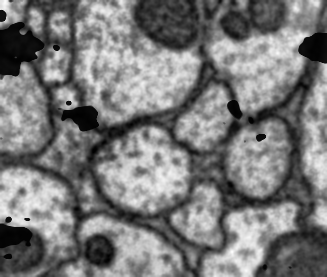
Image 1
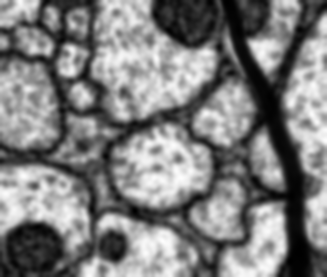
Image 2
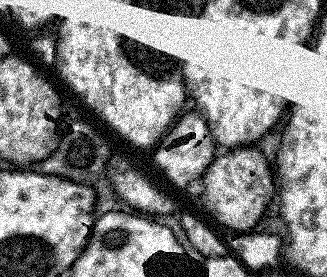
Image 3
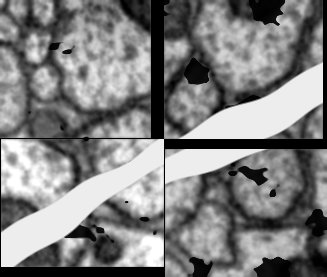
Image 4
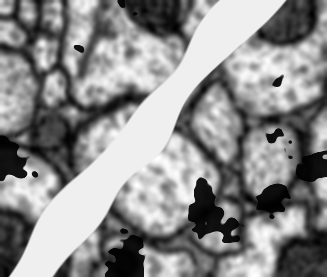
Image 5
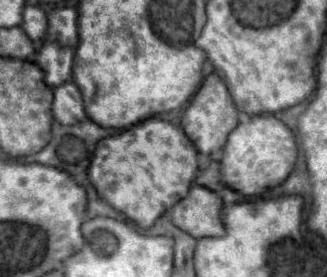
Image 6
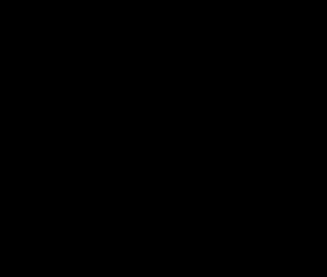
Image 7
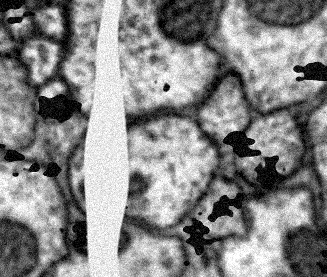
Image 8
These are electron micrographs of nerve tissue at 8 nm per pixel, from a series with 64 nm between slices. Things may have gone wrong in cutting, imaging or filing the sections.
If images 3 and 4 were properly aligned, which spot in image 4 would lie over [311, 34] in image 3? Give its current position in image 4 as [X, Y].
[299, 38]

